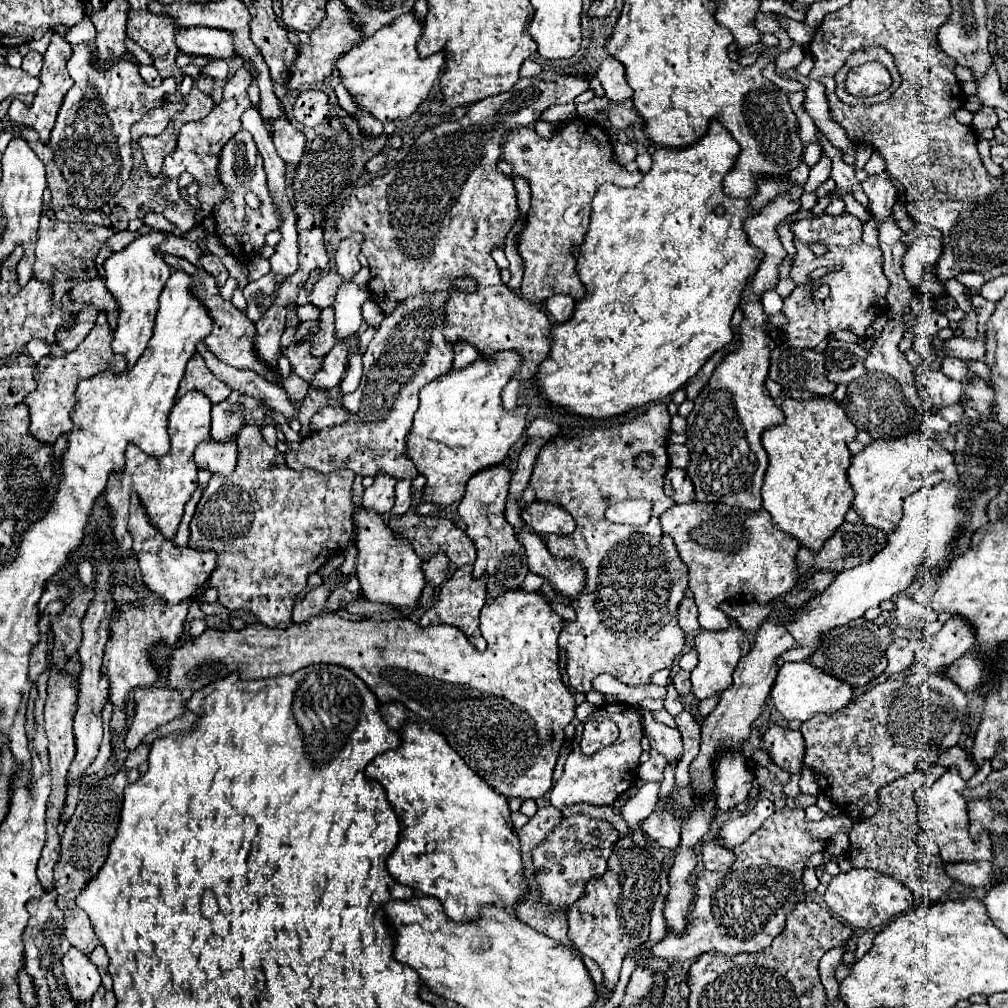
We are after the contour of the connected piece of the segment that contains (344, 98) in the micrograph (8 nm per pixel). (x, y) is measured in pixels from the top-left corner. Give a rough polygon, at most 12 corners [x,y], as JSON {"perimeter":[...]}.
{"perimeter":[[339,83],[334,88],[338,104],[356,117],[357,108],[350,94]]}

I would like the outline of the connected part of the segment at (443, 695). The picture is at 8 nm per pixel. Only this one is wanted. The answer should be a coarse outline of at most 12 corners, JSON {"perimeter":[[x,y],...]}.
{"perimeter":[[542,590],[488,648],[412,618],[208,628],[172,690],[310,664],[402,702],[496,792],[542,798],[576,700]]}

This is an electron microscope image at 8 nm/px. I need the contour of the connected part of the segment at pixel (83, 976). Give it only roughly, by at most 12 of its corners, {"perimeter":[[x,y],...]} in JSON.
{"perimeter":[[74,946],[62,974],[76,1002],[100,986],[98,966]]}

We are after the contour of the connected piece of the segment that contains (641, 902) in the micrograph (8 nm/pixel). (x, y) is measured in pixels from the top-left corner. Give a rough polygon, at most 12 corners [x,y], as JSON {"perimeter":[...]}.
{"perimeter":[[618,836],[566,910],[572,946],[616,986],[648,940],[662,862]]}

